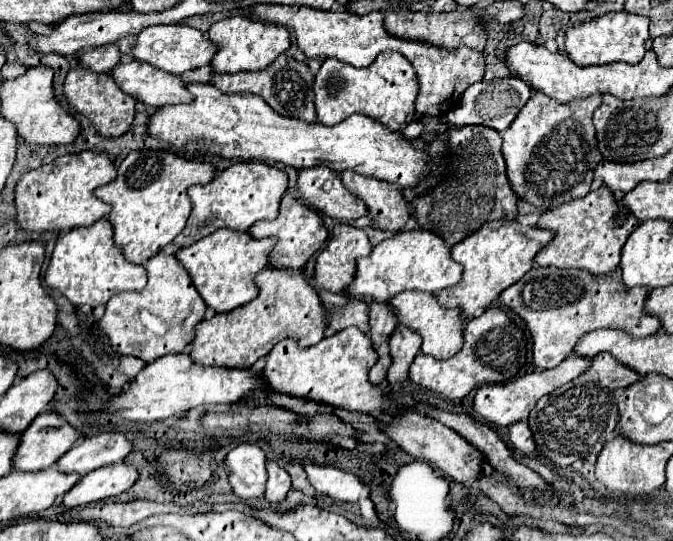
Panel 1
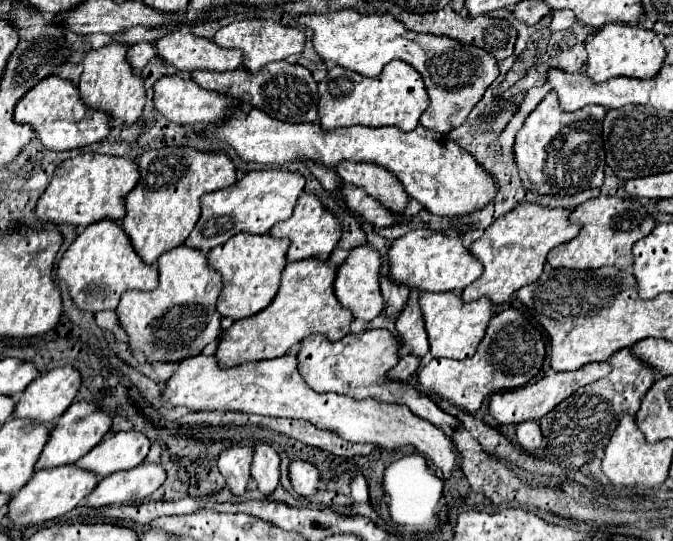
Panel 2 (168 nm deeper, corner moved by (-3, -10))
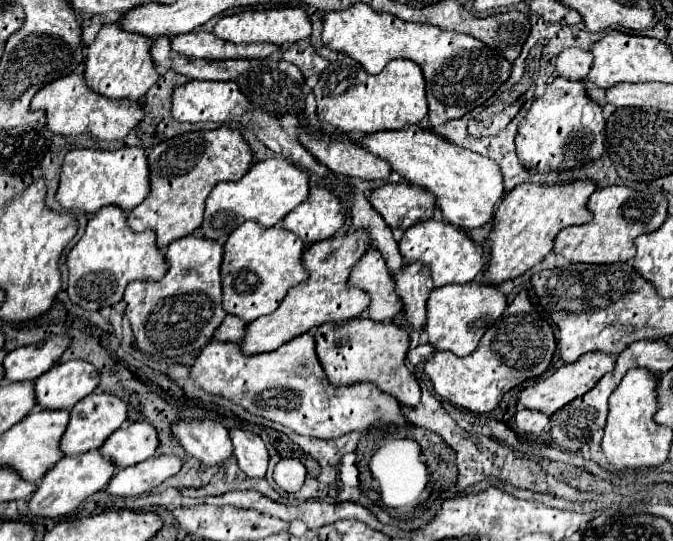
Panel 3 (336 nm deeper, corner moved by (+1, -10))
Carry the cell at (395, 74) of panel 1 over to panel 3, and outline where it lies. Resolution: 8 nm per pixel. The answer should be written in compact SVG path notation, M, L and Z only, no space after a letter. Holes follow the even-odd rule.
M342 56L320 74L314 96L318 102L320 126L324 126L324 130L360 134L400 130L418 124L428 114L424 76L420 66L410 60L392 60L380 74L370 76L356 60Z

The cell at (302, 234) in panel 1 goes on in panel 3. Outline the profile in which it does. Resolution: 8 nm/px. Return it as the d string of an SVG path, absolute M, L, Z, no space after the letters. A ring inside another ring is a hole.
M314 186L308 200L296 206L280 224L298 234L304 244L314 244L332 238L344 224L346 210L332 190Z

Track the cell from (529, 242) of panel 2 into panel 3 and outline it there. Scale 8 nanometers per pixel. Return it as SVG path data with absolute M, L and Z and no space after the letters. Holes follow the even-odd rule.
M578 180L564 186L536 186L528 182L508 192L496 210L492 230L486 236L490 264L484 270L482 284L500 286L502 282L514 280L524 272L536 268L552 250L554 238L562 228L590 222L592 214L588 214L586 202L594 190L594 182Z

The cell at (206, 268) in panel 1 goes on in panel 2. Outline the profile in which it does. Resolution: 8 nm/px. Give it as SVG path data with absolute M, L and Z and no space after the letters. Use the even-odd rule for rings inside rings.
M240 232L232 236L226 244L212 248L208 260L212 268L222 274L224 282L224 290L218 298L218 312L222 316L240 320L264 310L278 294L280 276L286 266L288 246L290 246L288 238L272 238L270 234L256 236L250 232Z

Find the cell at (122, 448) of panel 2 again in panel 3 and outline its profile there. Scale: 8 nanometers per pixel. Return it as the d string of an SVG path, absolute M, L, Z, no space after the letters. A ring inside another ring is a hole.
M130 422L108 436L100 446L100 454L104 454L104 458L112 458L116 468L126 468L154 456L156 446L158 436L154 426L148 422Z

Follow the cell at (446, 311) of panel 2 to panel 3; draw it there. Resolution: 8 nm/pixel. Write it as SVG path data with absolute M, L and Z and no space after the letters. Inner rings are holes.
M468 282L468 284L446 284L434 288L426 302L428 344L434 350L448 350L456 356L468 356L476 350L482 334L500 318L504 308L506 308L506 296L500 294L496 286Z

